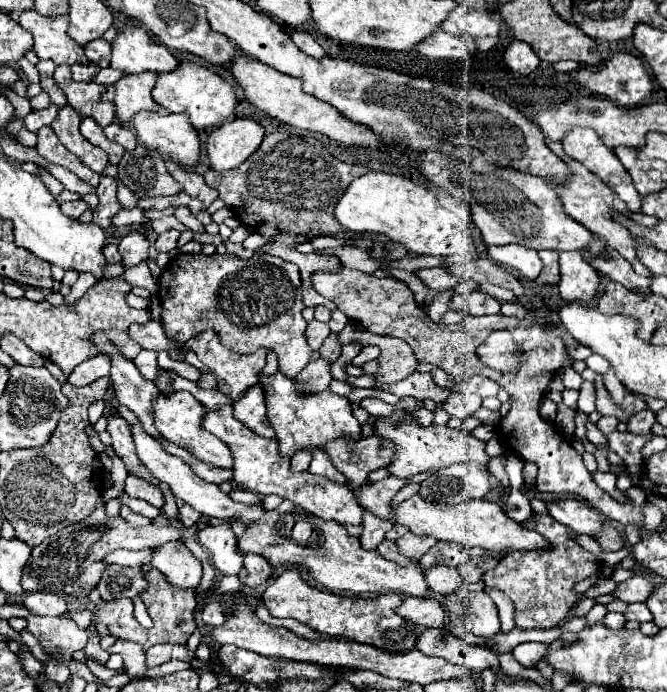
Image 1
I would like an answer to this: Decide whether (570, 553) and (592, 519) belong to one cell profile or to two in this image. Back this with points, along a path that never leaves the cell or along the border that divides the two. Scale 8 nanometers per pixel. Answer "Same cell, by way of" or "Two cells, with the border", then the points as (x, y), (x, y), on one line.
Two cells, with the border (548, 513), (550, 516), (552, 516), (553, 519), (556, 519), (560, 524), (563, 524), (565, 527), (570, 528), (570, 530), (573, 531), (574, 534)

